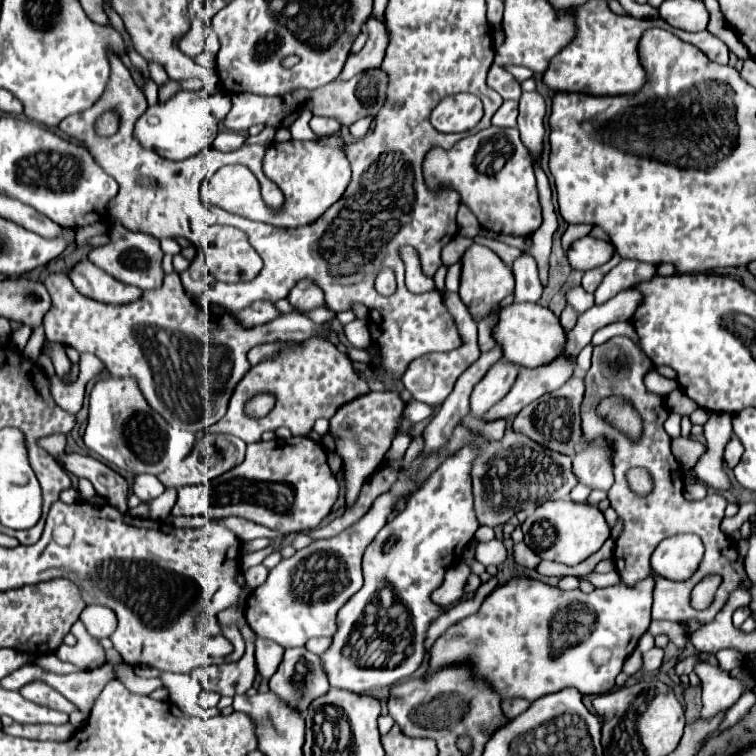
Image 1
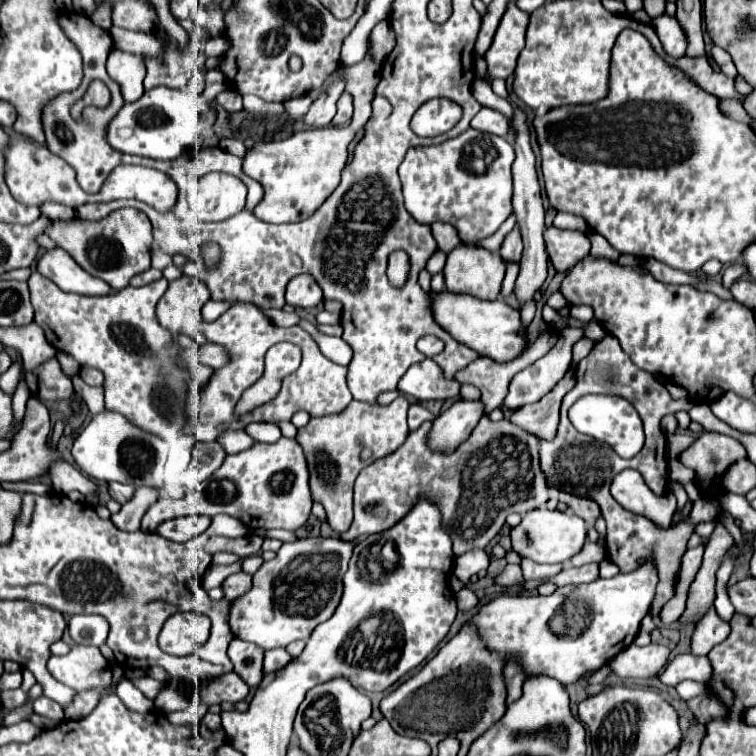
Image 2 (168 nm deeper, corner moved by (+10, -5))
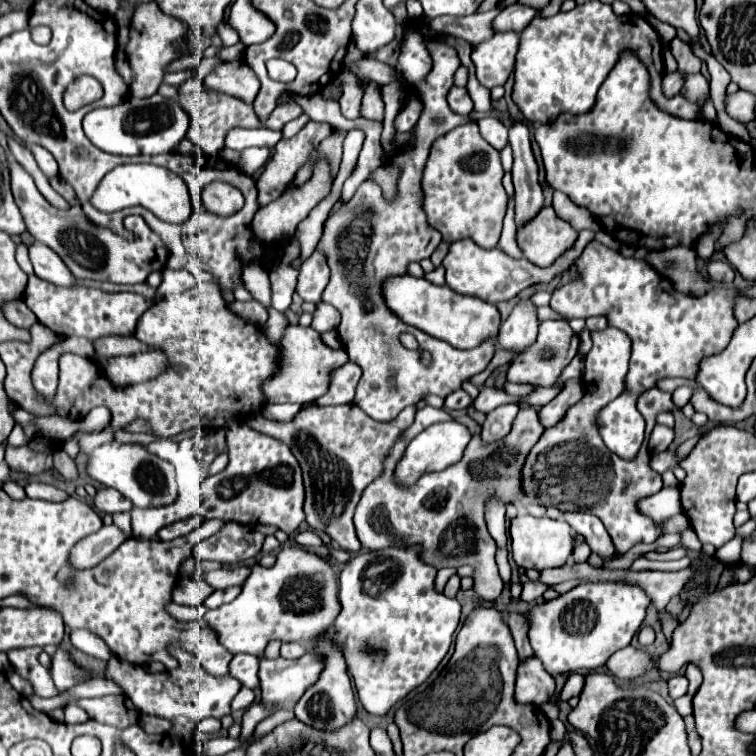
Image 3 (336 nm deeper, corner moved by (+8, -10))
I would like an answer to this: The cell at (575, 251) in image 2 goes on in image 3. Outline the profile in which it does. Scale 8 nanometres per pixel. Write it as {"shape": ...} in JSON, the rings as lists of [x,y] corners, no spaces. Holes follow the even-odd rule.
{"shape":[[[543,206],[537,216],[517,228],[515,240],[523,256],[535,266],[545,268],[553,264],[577,238],[577,230],[561,220],[553,206]]]}

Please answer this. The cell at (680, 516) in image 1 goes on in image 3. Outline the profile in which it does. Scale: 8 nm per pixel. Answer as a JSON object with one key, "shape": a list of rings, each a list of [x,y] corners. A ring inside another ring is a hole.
{"shape":[[[609,326],[605,330],[591,332],[591,340],[593,348],[585,356],[583,374],[585,396],[569,410],[569,414],[557,426],[547,428],[541,434],[539,442],[531,448],[521,472],[521,490],[529,500],[535,500],[543,506],[555,506],[561,512],[577,512],[581,508],[587,508],[605,524],[615,548],[623,554],[635,542],[653,544],[663,534],[683,532],[688,527],[684,513],[669,518],[663,524],[655,524],[653,518],[643,516],[637,508],[639,500],[657,493],[663,487],[661,474],[649,468],[649,434],[655,426],[655,416],[659,412],[675,410],[675,404],[671,400],[671,394],[659,388],[643,392],[637,402],[637,410],[643,414],[646,423],[645,440],[641,450],[633,460],[623,460],[617,454],[609,452],[609,448],[599,438],[597,416],[601,408],[605,408],[611,400],[615,400],[615,396],[623,392],[623,382],[631,356],[631,338],[619,328]],[[565,444],[589,448],[565,448]]]}

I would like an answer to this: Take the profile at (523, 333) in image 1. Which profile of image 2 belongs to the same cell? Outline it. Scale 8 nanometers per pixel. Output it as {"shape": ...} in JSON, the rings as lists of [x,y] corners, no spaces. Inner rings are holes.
{"shape":[[[449,291],[435,295],[433,297],[433,313],[437,323],[445,327],[457,341],[465,343],[479,355],[485,355],[497,363],[509,363],[517,359],[525,349],[527,349],[527,339],[525,339],[525,327],[519,315],[519,309],[509,307],[503,299],[497,301],[479,301],[473,299],[471,295],[453,295]]]}

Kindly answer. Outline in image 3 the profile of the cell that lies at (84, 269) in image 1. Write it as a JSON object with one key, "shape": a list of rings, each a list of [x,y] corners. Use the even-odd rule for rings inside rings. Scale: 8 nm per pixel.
{"shape":[[[33,242],[29,246],[29,258],[39,278],[57,286],[75,286],[75,276],[71,276],[69,268],[49,246],[41,242]]]}

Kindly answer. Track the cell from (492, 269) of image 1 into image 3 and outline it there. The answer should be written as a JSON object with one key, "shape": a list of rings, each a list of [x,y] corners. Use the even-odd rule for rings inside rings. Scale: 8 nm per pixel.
{"shape":[[[581,230],[575,244],[563,254],[559,256],[559,260],[555,260],[549,268],[539,268],[535,264],[529,264],[525,258],[511,258],[507,256],[501,248],[479,248],[473,240],[457,240],[449,246],[447,256],[443,258],[443,266],[447,270],[447,286],[459,294],[469,294],[469,296],[477,296],[489,304],[497,304],[501,300],[511,300],[513,296],[517,296],[521,290],[535,286],[535,284],[545,284],[551,282],[555,276],[561,276],[565,270],[569,270],[575,260],[579,258],[579,254],[583,252],[583,248],[595,237],[595,233],[591,230]]]}

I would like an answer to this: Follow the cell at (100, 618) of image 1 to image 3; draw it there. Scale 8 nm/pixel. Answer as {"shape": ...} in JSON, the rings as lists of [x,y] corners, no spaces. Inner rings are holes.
{"shape":[[[71,630],[71,644],[95,658],[101,658],[101,660],[109,660],[113,656],[111,648],[99,638],[95,636],[93,632],[87,632],[87,630]]]}

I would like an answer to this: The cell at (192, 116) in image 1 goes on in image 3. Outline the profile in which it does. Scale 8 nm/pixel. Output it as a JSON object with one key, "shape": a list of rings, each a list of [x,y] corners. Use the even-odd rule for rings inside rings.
{"shape":[[[161,94],[143,100],[129,96],[123,104],[111,108],[97,108],[89,112],[83,120],[83,130],[97,148],[121,156],[173,152],[175,146],[185,138],[187,128],[189,116],[183,114],[183,108],[175,100],[163,98]]]}

